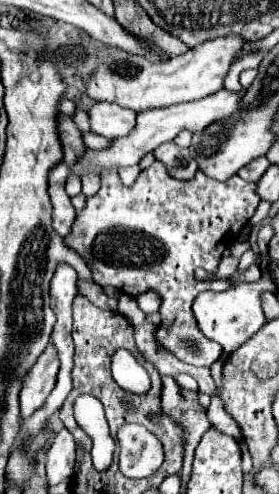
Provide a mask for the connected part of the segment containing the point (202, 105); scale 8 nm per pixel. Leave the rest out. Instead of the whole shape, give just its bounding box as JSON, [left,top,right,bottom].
[72,89,242,175]

